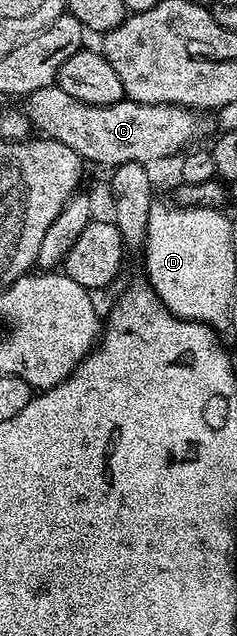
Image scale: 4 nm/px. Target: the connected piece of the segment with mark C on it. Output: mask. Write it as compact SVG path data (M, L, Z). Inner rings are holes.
M57 84L44 87L25 98L24 112L31 126L42 132L39 134L43 138L72 147L83 162L90 164L91 161L94 165L107 167L133 161L149 166L150 161L177 158L183 150L197 142L194 140L202 129L202 121L198 118L201 116L193 109L177 105L141 105L129 99L118 101L115 105L89 105L80 99L72 99L72 95L66 94Z

